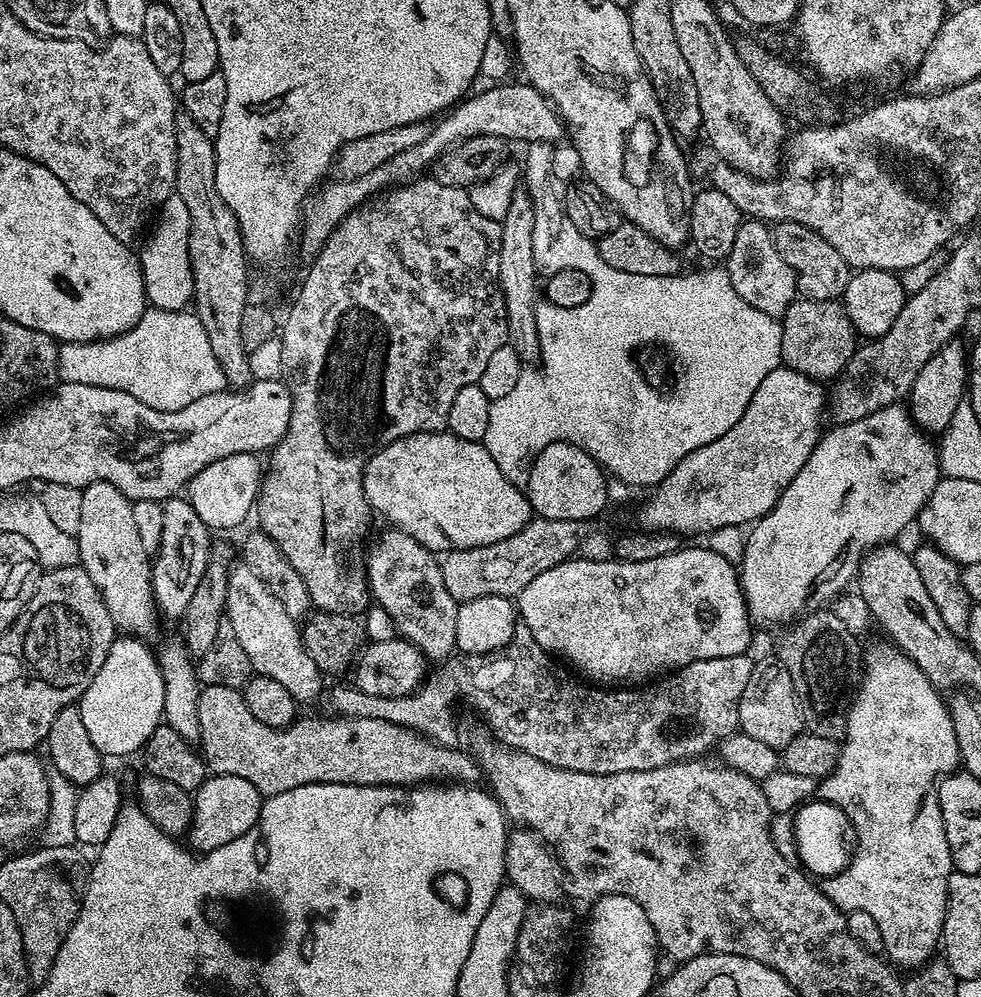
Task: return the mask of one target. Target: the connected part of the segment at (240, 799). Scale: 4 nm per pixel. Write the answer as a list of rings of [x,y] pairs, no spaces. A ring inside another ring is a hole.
[[[234,774],[209,775],[203,786],[194,793],[192,823],[186,832],[186,836],[192,839],[191,847],[203,854],[210,849],[224,846],[226,842],[234,842],[234,838],[246,834],[246,830],[255,826],[264,802],[265,797],[258,786],[254,786],[254,782],[246,778]]]

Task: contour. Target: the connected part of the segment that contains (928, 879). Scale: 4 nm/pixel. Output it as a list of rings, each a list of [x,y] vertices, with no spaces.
[[[889,642],[889,644],[882,645],[881,648],[870,649],[868,660],[862,672],[862,679],[858,684],[858,691],[855,693],[855,696],[857,695],[856,701],[853,702],[852,709],[848,712],[848,725],[844,728],[844,745],[842,743],[839,745],[836,763],[832,771],[823,777],[818,784],[819,799],[836,804],[852,820],[852,825],[855,828],[855,847],[847,866],[836,876],[825,879],[822,887],[826,898],[830,898],[830,902],[836,905],[837,908],[848,914],[865,912],[880,927],[880,932],[884,935],[885,950],[883,949],[883,951],[893,965],[899,966],[901,969],[904,967],[908,968],[907,970],[917,970],[924,967],[929,960],[937,955],[944,934],[944,919],[948,909],[948,877],[952,875],[954,869],[952,867],[950,842],[946,834],[942,810],[940,809],[938,781],[957,771],[958,765],[961,763],[960,746],[956,737],[954,722],[952,721],[952,710],[949,701],[944,701],[940,697],[943,696],[941,689],[932,685],[931,678],[916,665],[916,661],[907,652],[901,650],[895,643]]]

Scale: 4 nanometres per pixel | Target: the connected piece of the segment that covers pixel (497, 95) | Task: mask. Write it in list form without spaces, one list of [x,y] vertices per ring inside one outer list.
[[[527,82],[500,84],[497,88],[488,88],[485,92],[478,93],[477,96],[471,96],[469,95],[463,102],[457,103],[447,115],[440,118],[445,118],[445,120],[437,119],[435,121],[435,123],[437,122],[436,128],[434,124],[434,127],[426,134],[426,138],[422,138],[422,142],[400,152],[388,164],[382,165],[378,170],[365,176],[352,176],[347,178],[348,180],[338,181],[337,184],[325,183],[319,191],[309,195],[306,207],[302,212],[306,224],[308,220],[309,253],[319,252],[331,236],[332,231],[339,227],[341,220],[347,219],[352,212],[367,205],[369,203],[367,200],[375,192],[382,191],[384,187],[387,189],[393,182],[407,181],[409,178],[423,173],[420,172],[423,168],[424,171],[431,169],[442,153],[459,144],[461,140],[469,140],[471,136],[501,136],[506,142],[513,142],[512,140],[549,142],[548,140],[556,140],[560,135],[562,137],[565,135],[564,122],[560,119],[559,112],[553,108],[551,100],[548,100],[538,89]]]

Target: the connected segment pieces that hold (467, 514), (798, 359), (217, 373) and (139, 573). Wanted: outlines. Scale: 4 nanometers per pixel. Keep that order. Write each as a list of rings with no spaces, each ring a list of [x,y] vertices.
[[[425,430],[422,432],[409,432],[407,436],[390,442],[385,448],[380,448],[368,459],[368,465],[364,468],[364,492],[367,494],[369,503],[377,513],[388,516],[393,529],[405,532],[410,538],[417,540],[423,548],[433,554],[450,552],[454,548],[473,548],[474,546],[486,546],[494,542],[502,542],[502,538],[510,538],[510,534],[518,534],[534,518],[532,504],[527,495],[517,485],[512,484],[510,478],[498,468],[498,462],[490,458],[483,443],[474,440],[463,440],[447,430]]]
[[[797,298],[788,307],[788,313],[782,318],[781,361],[795,372],[817,382],[831,381],[840,375],[840,371],[850,362],[858,347],[858,333],[852,327],[840,300],[809,300]]]
[[[151,306],[145,307],[140,321],[121,336],[89,344],[61,343],[54,357],[54,372],[55,368],[63,383],[122,390],[160,412],[182,410],[203,395],[221,391],[226,384],[200,319],[188,310],[171,312]]]
[[[94,482],[82,489],[81,522],[75,534],[80,551],[79,567],[90,574],[90,582],[100,591],[110,610],[111,627],[137,638],[148,638],[156,628],[156,595],[152,592],[152,560],[142,546],[134,523],[132,501],[110,482]]]

